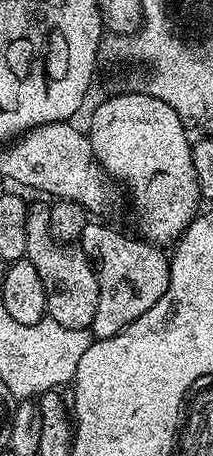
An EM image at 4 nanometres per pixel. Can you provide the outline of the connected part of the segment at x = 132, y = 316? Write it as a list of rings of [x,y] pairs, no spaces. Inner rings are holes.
[[[89,219],[83,227],[79,248],[93,265],[98,279],[99,297],[91,333],[99,341],[111,339],[111,335],[119,335],[119,331],[135,323],[143,311],[151,311],[151,307],[159,303],[163,291],[167,291],[169,257],[166,250],[138,236],[132,236],[128,237],[112,229],[109,223],[97,219]]]

